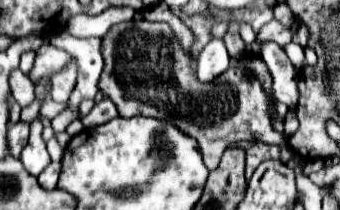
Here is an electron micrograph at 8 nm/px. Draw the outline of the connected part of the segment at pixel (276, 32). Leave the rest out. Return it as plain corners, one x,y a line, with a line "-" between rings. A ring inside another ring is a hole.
272,20
266,26
262,26
262,30
258,32
258,40
260,42
276,42
280,48
284,48
292,40
292,34
290,34
290,28

